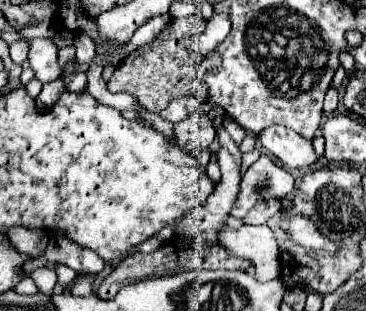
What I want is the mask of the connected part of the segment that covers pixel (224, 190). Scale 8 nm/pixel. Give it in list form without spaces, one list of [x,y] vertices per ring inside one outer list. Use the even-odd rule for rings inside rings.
[[[218,125],[216,127],[216,137],[220,141],[220,151],[218,151],[218,165],[222,169],[222,181],[216,185],[214,193],[208,197],[208,201],[194,213],[194,219],[184,219],[176,227],[176,237],[188,239],[188,241],[198,241],[198,243],[216,243],[218,241],[218,229],[224,225],[224,217],[230,215],[232,205],[236,203],[238,191],[240,191],[240,157],[242,153],[238,151],[238,145],[230,139],[228,131]]]

